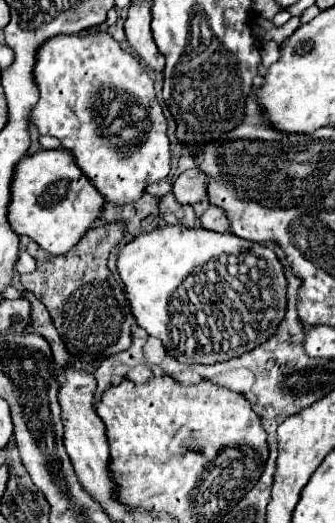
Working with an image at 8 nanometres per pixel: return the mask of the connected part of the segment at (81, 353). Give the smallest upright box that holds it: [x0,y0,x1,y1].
[20,221,134,363]

